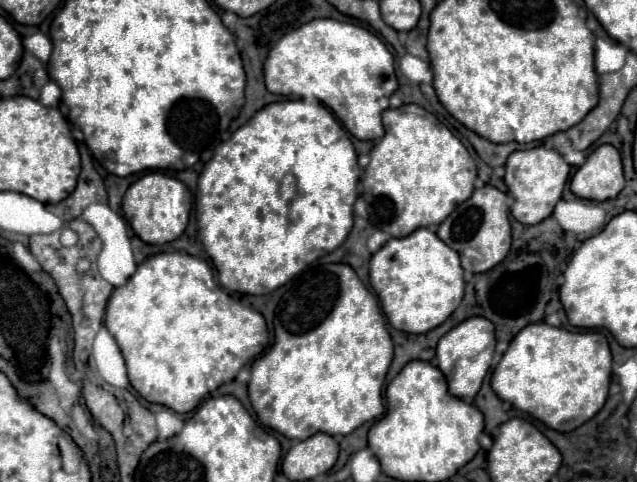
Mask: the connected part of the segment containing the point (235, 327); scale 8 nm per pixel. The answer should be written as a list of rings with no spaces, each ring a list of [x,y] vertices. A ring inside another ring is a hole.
[[[180,251],[155,254],[139,264],[137,272],[123,286],[113,290],[105,308],[105,326],[123,352],[129,382],[139,396],[175,412],[191,412],[197,408],[205,396],[221,384],[231,382],[239,370],[257,358],[269,344],[263,316],[241,306],[233,296],[217,286],[213,272],[203,258]]]

